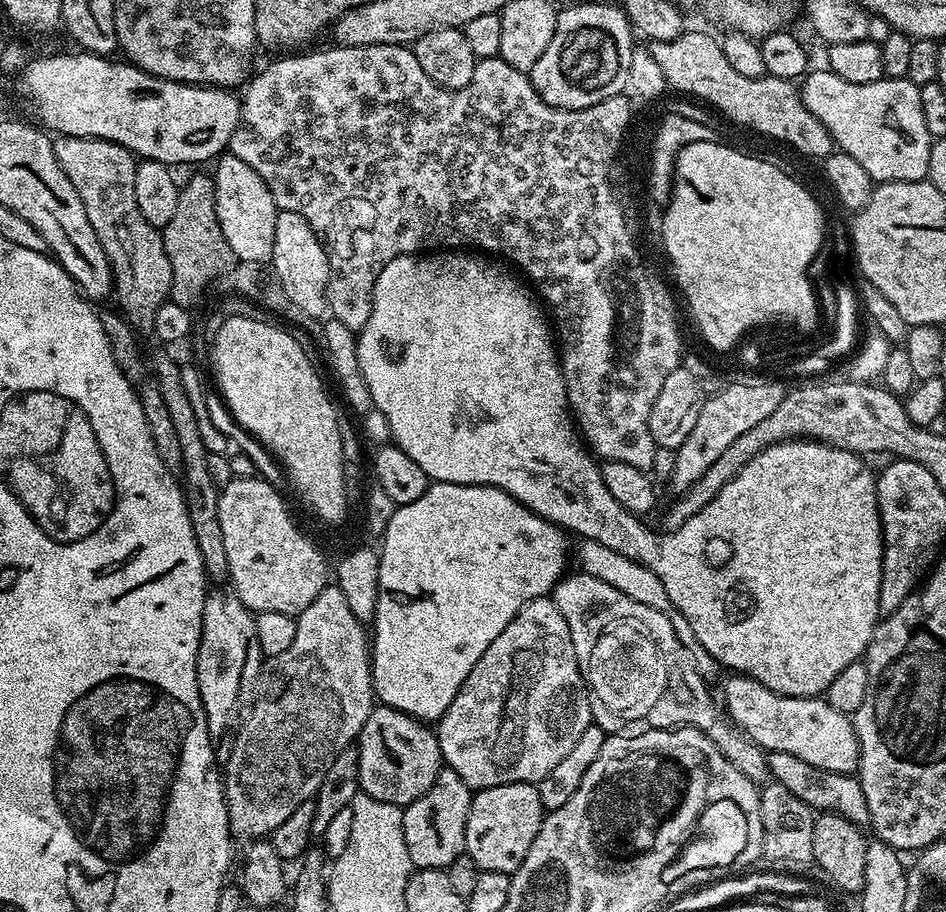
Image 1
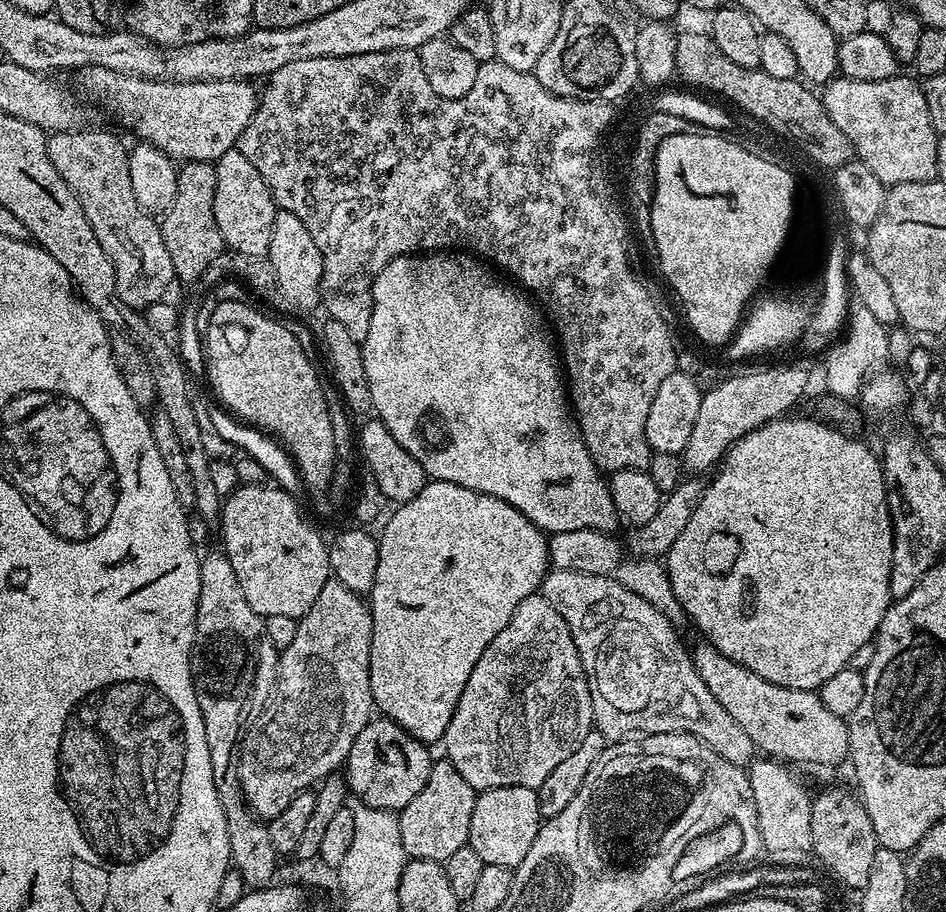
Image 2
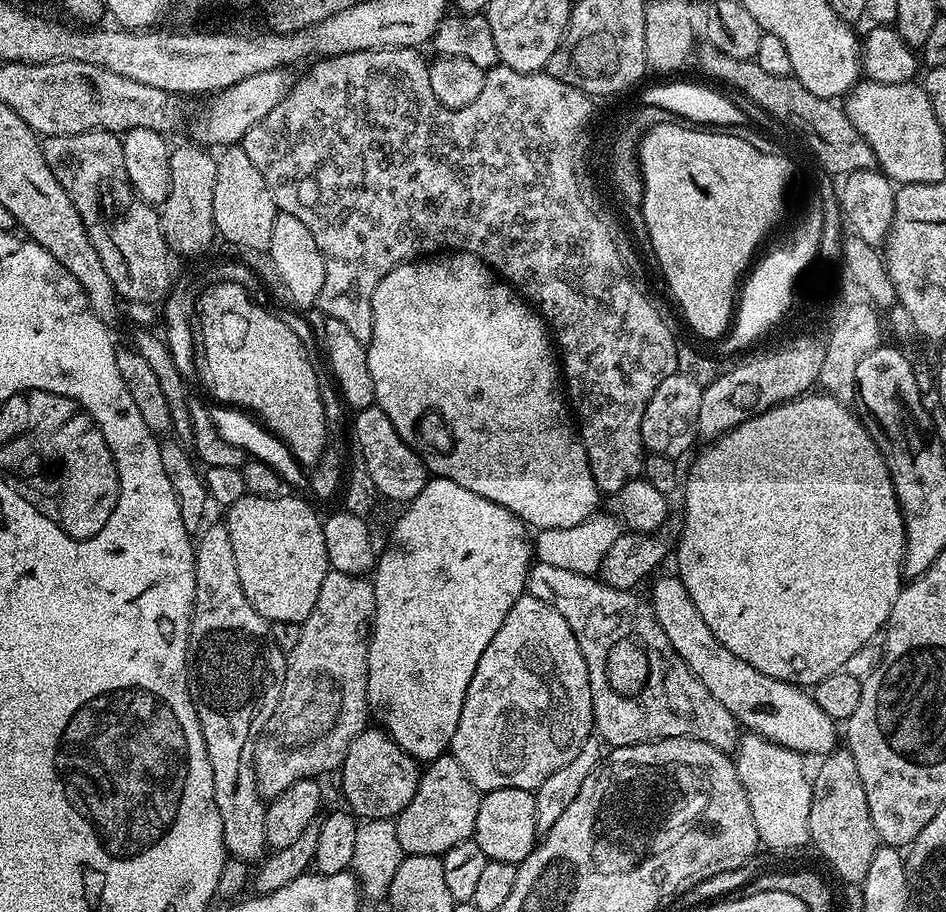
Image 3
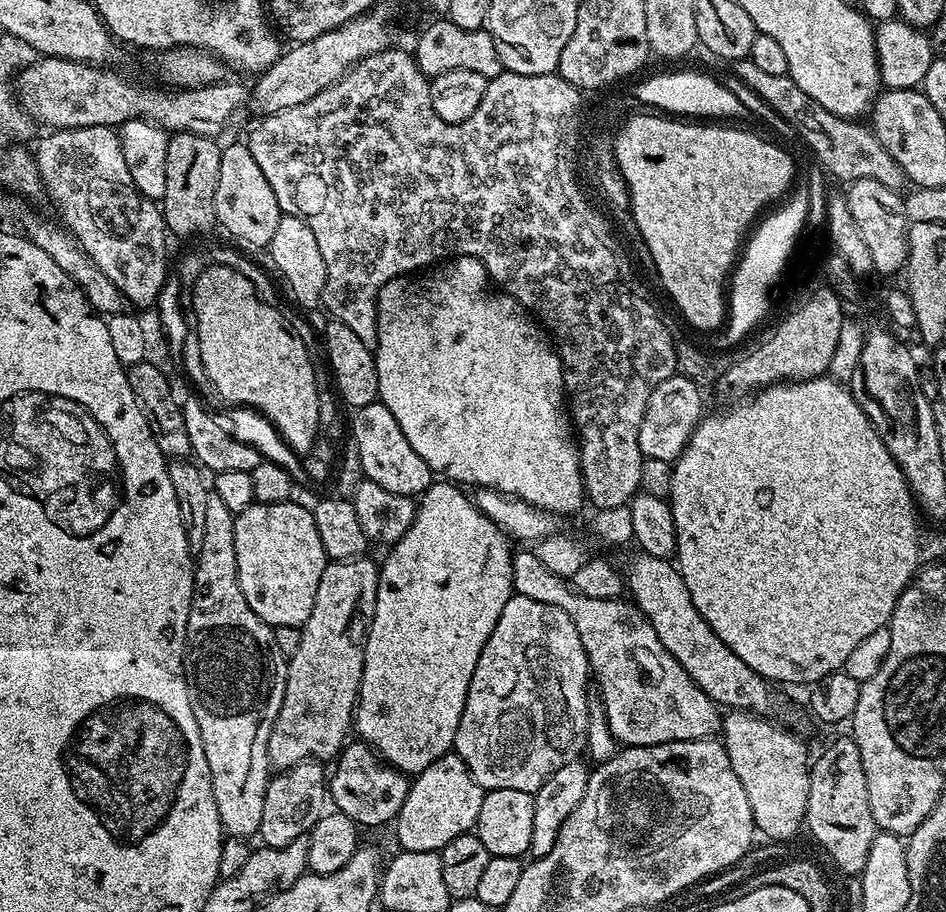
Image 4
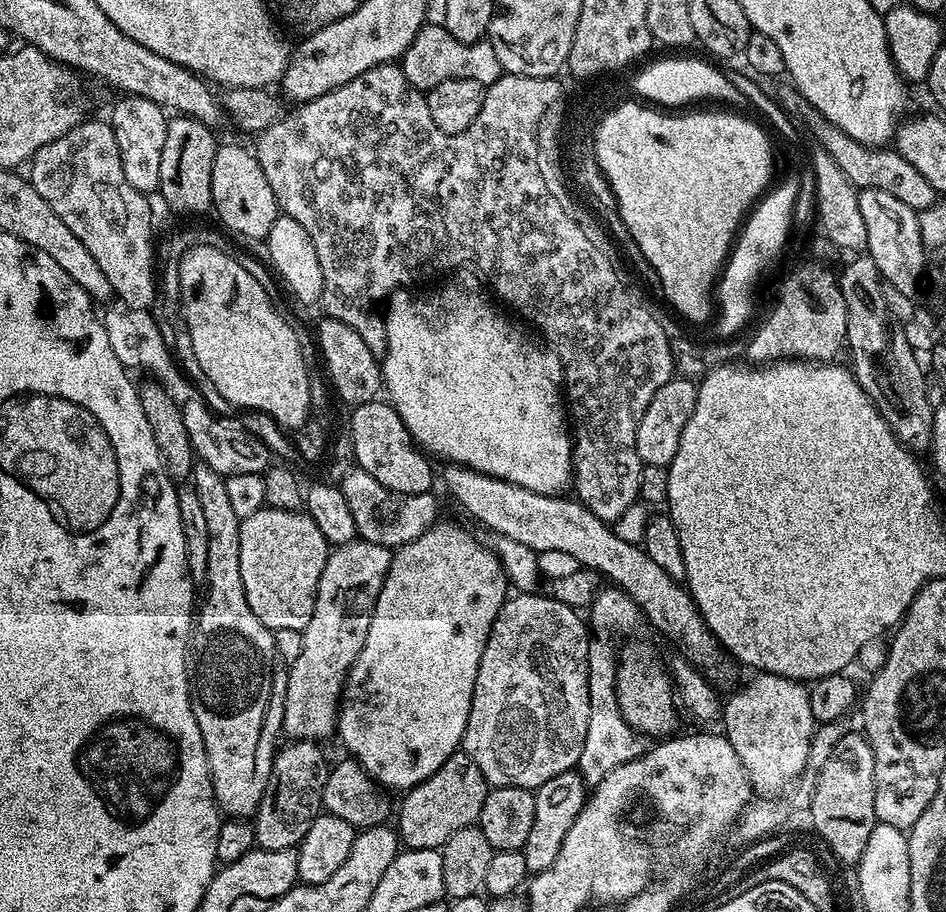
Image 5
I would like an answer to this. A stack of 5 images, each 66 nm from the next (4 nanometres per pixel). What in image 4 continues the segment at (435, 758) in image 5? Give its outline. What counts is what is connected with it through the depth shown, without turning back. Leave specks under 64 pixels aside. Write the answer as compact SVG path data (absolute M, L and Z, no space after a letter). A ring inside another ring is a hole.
M433 482L429 488L424 491L424 495L419 497L418 507L416 510L416 517L414 522L410 526L410 530L406 530L406 534L402 534L402 538L398 538L398 542L391 545L387 549L388 557L385 558L384 564L379 565L380 581L378 582L378 598L376 599L376 609L374 610L374 618L372 619L372 625L368 631L368 641L364 647L364 673L362 674L362 682L360 683L360 693L356 699L356 715L354 717L354 732L363 743L369 744L369 746L376 752L380 753L381 760L385 764L391 764L393 768L405 774L415 774L426 770L426 766L430 766L430 762L434 762L438 758L442 758L448 752L453 751L456 735L458 734L458 722L462 718L462 710L466 706L466 694L470 690L470 678L474 678L474 666L478 666L478 658L482 654L482 646L486 646L486 642L490 638L490 634L494 630L494 626L498 622L498 618L502 614L502 606L506 606L506 602L514 595L514 589L512 587L512 558L514 555L513 545L510 543L510 537L508 533L499 528L495 522L490 518L486 518L486 514L482 514L480 509L476 507L473 497L467 496L463 487L457 486L452 482Z

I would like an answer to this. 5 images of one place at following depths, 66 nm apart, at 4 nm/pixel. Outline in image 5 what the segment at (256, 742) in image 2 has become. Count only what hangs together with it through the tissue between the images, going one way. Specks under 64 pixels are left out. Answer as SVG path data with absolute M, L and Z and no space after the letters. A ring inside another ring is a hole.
M359 538L348 544L333 547L329 551L322 578L318 578L314 614L310 614L310 622L303 630L302 654L298 654L298 662L294 662L288 668L282 729L285 737L288 735L292 740L324 742L328 735L336 732L336 715L340 713L340 696L344 693L344 683L366 642L366 634L374 618L374 606L378 602L378 594L382 594L382 586L390 570L392 554L393 549Z

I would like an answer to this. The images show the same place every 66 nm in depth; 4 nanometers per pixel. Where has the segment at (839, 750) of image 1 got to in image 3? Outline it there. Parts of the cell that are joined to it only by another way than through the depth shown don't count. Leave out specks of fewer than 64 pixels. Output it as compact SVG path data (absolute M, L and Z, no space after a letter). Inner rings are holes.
M679 575L660 577L652 586L652 605L655 618L663 628L663 633L670 640L675 652L694 674L702 686L710 691L726 710L734 714L741 727L747 731L758 733L775 744L786 746L803 756L818 754L828 755L835 748L836 722L828 714L819 709L811 695L795 684L770 678L769 675L750 666L731 654L718 638L714 638L697 607L690 600L686 588L682 586Z

